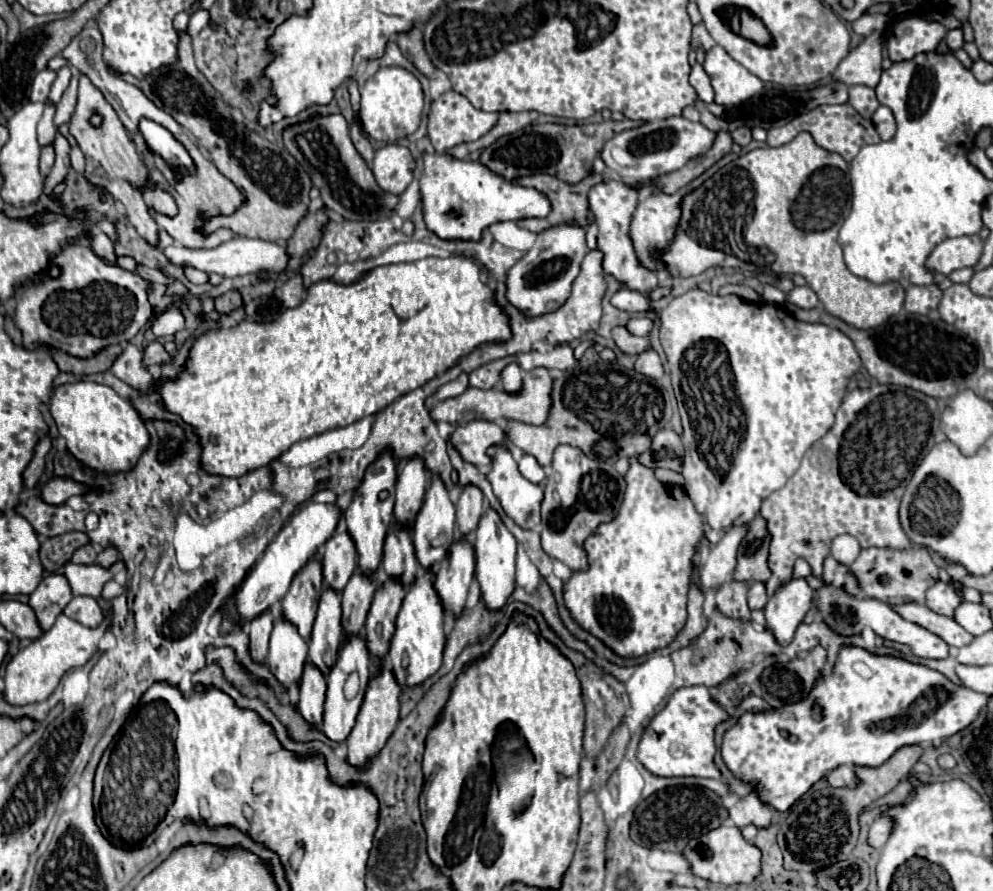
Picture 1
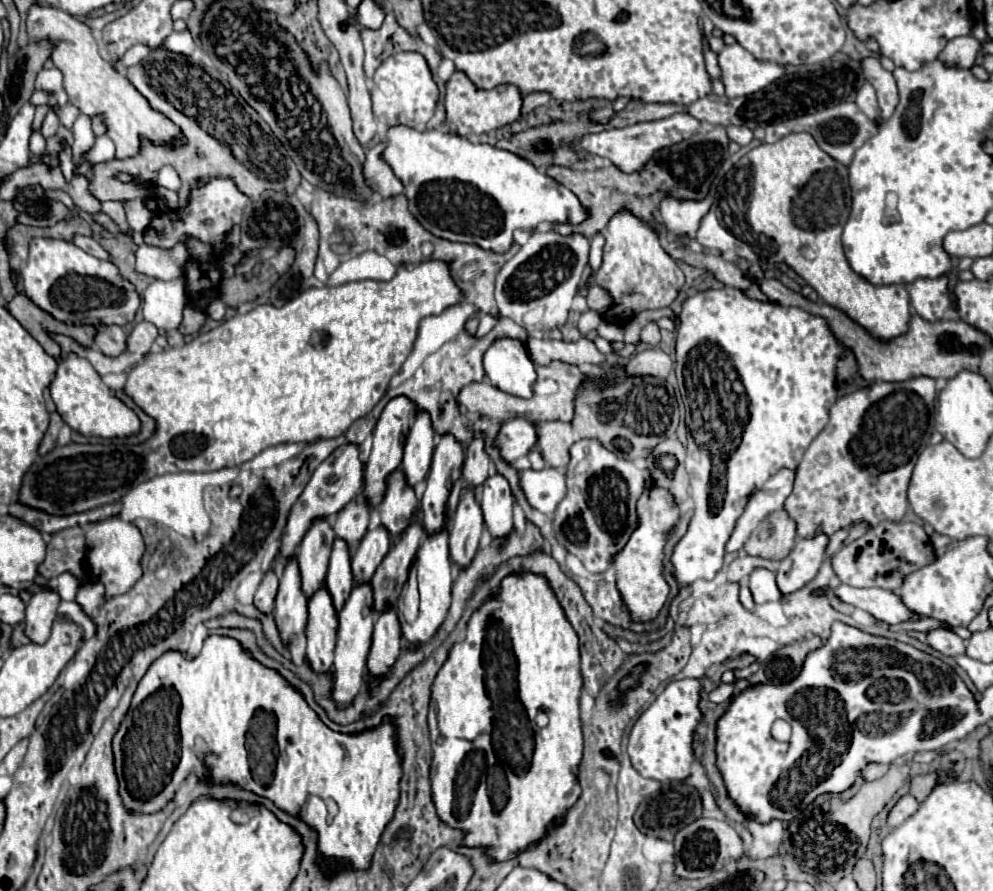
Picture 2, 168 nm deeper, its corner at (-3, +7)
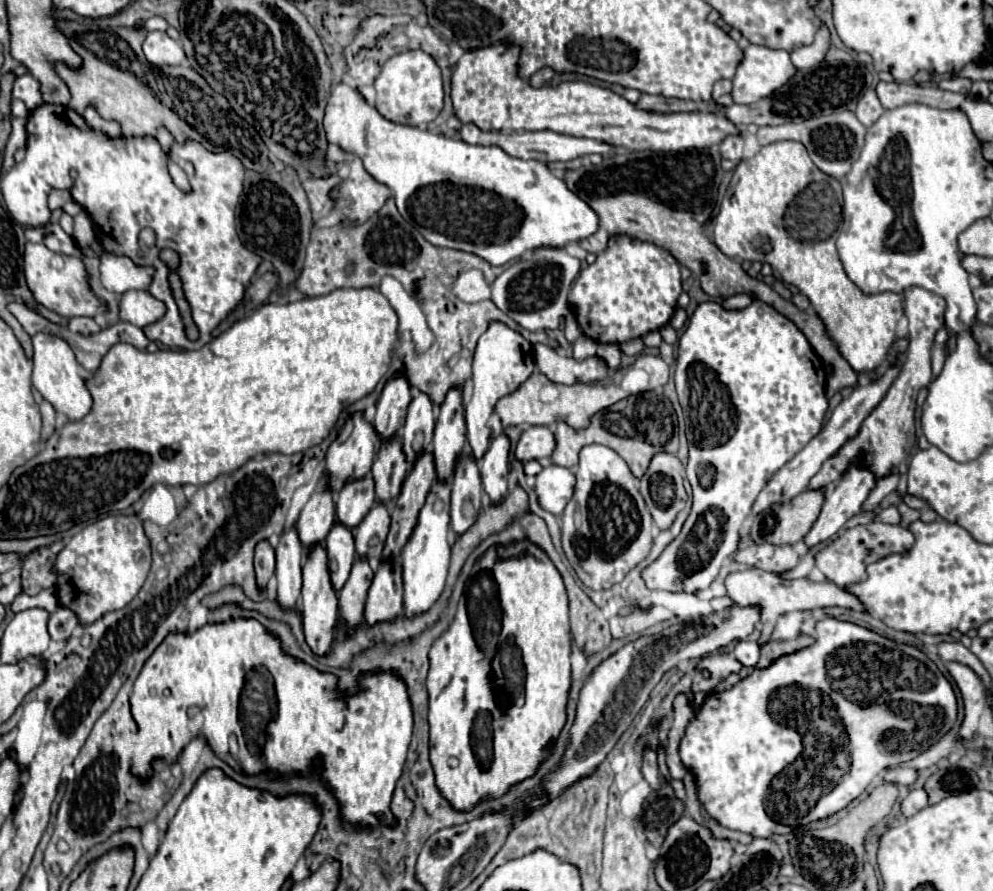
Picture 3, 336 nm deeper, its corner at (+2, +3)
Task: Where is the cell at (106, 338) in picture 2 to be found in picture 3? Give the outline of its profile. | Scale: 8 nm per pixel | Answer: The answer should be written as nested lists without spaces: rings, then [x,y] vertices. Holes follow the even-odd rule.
[[[71,318],[69,330],[75,334],[81,334],[81,336],[91,336],[91,334],[101,332],[101,328],[97,326],[97,322],[93,318]]]

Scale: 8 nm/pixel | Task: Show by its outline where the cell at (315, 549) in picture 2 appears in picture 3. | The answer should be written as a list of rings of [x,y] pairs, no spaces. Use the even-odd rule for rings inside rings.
[[[323,476],[313,496],[301,510],[301,516],[295,526],[305,550],[309,552],[313,546],[323,544],[333,524],[335,524],[335,506],[333,506],[331,492],[327,490],[327,478]]]

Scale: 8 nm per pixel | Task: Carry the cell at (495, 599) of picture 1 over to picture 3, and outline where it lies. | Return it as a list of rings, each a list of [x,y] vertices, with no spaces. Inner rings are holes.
[[[501,434],[491,440],[487,454],[479,462],[483,488],[491,498],[493,506],[499,506],[507,494],[507,474],[509,474],[507,458],[509,458],[509,440],[507,436]]]

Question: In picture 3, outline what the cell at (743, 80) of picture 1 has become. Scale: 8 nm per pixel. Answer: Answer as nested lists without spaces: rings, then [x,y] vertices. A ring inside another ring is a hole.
[[[747,46],[733,76],[733,102],[751,104],[781,88],[795,74],[789,54],[763,46]]]

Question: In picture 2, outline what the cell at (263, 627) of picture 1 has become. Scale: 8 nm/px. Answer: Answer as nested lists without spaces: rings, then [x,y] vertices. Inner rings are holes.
[[[270,568],[268,572],[264,572],[262,582],[254,594],[254,606],[266,614],[270,614],[274,610],[274,598],[276,598],[276,590],[278,590],[278,576],[276,572]]]

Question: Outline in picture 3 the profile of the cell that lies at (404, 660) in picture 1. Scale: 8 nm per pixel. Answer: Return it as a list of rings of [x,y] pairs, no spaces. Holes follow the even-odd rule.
[[[435,482],[433,490],[427,496],[425,506],[421,508],[419,522],[407,542],[407,546],[401,552],[401,566],[403,566],[403,608],[405,616],[413,618],[419,614],[425,614],[441,596],[447,580],[447,568],[449,568],[449,544],[447,544],[447,532],[449,532],[449,494],[451,484],[449,482]]]

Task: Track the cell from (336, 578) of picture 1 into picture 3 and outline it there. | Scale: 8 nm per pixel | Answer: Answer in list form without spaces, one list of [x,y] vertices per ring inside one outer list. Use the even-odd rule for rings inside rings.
[[[363,478],[351,484],[345,484],[343,490],[337,494],[337,522],[355,528],[361,524],[361,520],[369,514],[369,510],[377,504],[373,498],[373,480]]]

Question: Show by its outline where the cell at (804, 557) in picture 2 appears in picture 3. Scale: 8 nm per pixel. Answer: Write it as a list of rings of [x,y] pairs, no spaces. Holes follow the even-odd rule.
[[[851,466],[847,474],[841,478],[841,482],[837,482],[827,492],[817,522],[803,538],[805,546],[815,548],[821,542],[833,538],[849,518],[859,514],[861,504],[865,502],[865,498],[873,488],[875,488],[875,476],[865,468]]]

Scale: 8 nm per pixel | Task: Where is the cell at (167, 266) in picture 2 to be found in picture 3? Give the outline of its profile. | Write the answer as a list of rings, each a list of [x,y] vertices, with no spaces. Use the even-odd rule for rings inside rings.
[[[101,254],[101,282],[111,292],[127,292],[127,290],[147,290],[153,282],[153,268],[139,266],[127,256]]]

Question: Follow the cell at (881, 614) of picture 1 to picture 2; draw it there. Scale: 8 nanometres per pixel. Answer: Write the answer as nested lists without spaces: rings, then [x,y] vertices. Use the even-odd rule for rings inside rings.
[[[932,630],[932,632],[928,632],[928,644],[934,650],[942,652],[944,656],[958,656],[958,654],[966,652],[964,640],[950,630]]]

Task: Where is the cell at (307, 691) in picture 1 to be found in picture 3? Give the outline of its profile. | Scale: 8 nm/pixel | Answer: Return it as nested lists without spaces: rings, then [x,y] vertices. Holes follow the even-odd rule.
[[[321,544],[313,546],[307,562],[303,566],[303,590],[301,590],[301,616],[303,616],[303,632],[305,640],[315,656],[327,656],[331,644],[335,640],[337,630],[337,594],[329,580],[327,570],[327,552]]]

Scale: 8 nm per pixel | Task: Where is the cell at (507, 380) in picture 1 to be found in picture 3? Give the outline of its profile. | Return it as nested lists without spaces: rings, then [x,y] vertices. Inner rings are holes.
[[[493,322],[489,330],[479,338],[475,358],[473,358],[473,398],[465,410],[467,420],[467,442],[475,460],[481,460],[489,448],[491,432],[485,426],[493,414],[493,406],[499,398],[517,390],[533,372],[533,346],[519,332],[507,328],[501,322]]]

